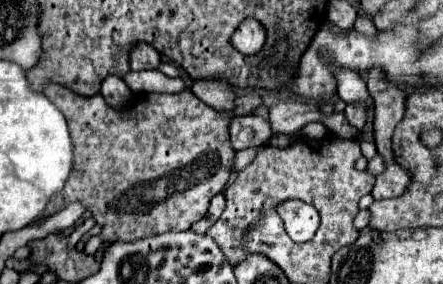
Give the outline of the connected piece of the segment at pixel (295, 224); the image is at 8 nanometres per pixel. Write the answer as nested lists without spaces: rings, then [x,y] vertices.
[[[283,201],[277,205],[277,213],[281,215],[283,227],[293,241],[309,241],[319,227],[319,213],[301,201]]]

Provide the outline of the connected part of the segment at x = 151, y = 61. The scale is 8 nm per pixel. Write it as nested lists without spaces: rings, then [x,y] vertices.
[[[139,43],[139,45],[135,45],[135,49],[131,49],[129,61],[131,61],[131,69],[133,71],[157,69],[159,63],[161,63],[161,55],[157,53],[155,47],[151,47],[147,43]]]

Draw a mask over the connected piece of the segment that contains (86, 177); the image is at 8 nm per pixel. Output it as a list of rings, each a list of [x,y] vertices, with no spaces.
[[[49,83],[45,85],[43,93],[51,99],[51,103],[55,107],[61,109],[61,113],[67,119],[69,125],[69,133],[71,133],[71,141],[75,145],[75,173],[71,173],[71,177],[67,179],[67,185],[63,187],[63,193],[59,193],[59,197],[55,197],[55,201],[51,201],[51,205],[47,205],[47,213],[39,219],[33,221],[33,225],[41,225],[47,217],[55,215],[57,211],[61,211],[67,203],[79,201],[83,203],[83,207],[87,211],[91,211],[91,217],[95,219],[97,225],[101,225],[101,237],[105,243],[115,243],[115,241],[135,241],[135,239],[143,239],[143,237],[151,237],[151,235],[159,235],[165,233],[169,229],[189,229],[195,221],[199,221],[201,217],[205,217],[207,209],[209,209],[209,201],[213,195],[217,195],[219,191],[223,191],[223,187],[229,181],[229,175],[233,171],[233,161],[235,161],[235,149],[229,141],[229,121],[231,121],[231,113],[219,113],[215,109],[211,109],[209,105],[205,105],[203,101],[199,101],[191,91],[181,91],[181,93],[151,93],[145,95],[143,99],[139,99],[131,109],[111,109],[109,105],[105,105],[105,99],[101,95],[93,95],[93,97],[79,97],[75,95],[71,89],[61,87],[57,83]]]

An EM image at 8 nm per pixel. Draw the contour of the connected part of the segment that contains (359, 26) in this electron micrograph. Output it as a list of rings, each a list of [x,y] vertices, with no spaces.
[[[359,15],[357,19],[355,19],[355,31],[359,31],[359,33],[363,33],[363,35],[375,35],[377,33],[377,29],[375,29],[375,25],[373,25],[373,21],[367,17],[367,15]]]

